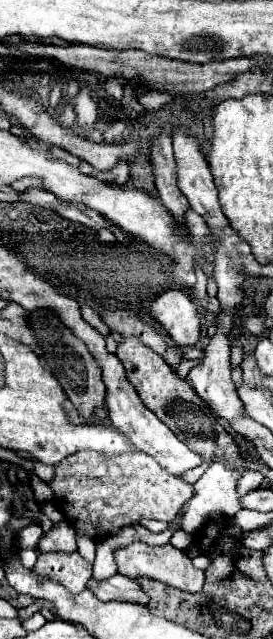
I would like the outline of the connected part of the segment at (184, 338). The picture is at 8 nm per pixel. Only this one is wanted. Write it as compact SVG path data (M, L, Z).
M171 288L151 304L153 318L169 332L177 346L193 346L201 336L197 302L187 290Z

